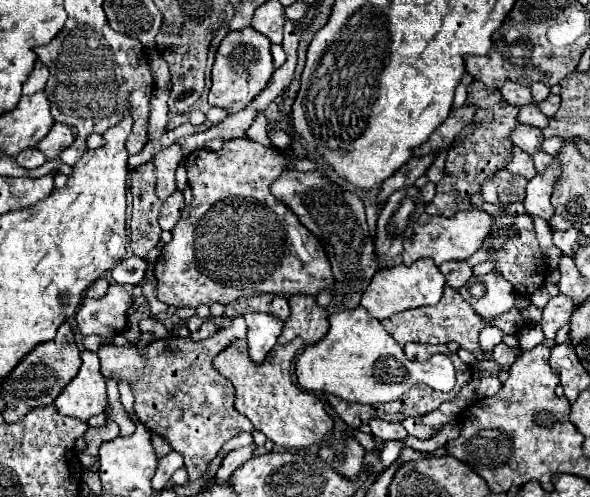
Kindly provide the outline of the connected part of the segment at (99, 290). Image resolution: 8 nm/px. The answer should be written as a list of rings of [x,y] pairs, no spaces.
[[[98,278],[88,290],[86,290],[86,296],[94,296],[94,298],[102,298],[106,292],[108,292],[108,280],[106,278]]]

